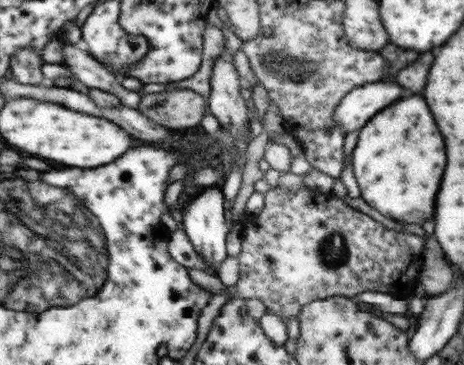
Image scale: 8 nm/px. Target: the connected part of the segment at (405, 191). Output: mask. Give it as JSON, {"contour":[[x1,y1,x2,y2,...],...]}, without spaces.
{"contour":[[419,95,393,103,391,107,385,107,379,115,374,115,374,117,375,119,370,119,359,130,358,140,351,157,353,173,361,191,361,198,389,219,394,219,399,223,414,223,422,226,425,221,433,217,435,197,437,197,445,163,447,163,443,137,435,125,435,119,425,99]]}

